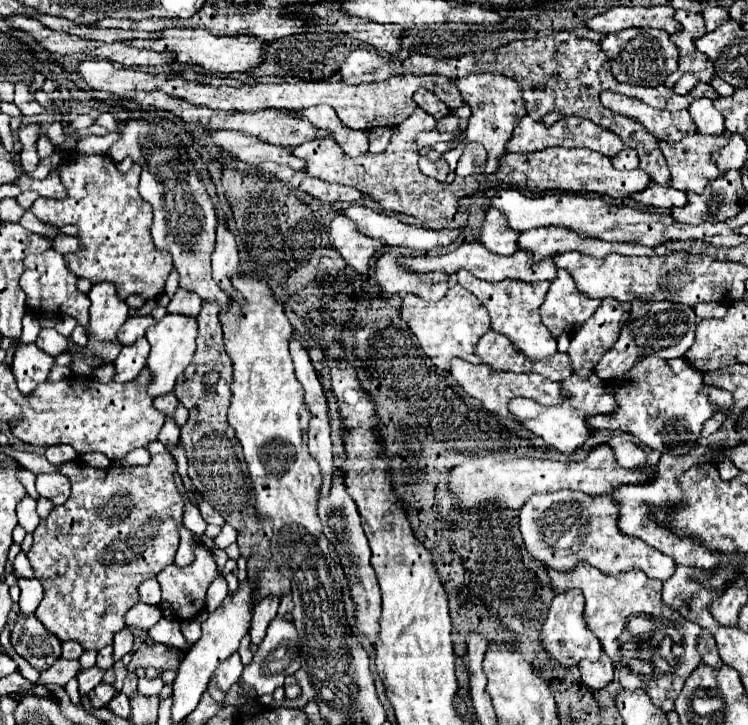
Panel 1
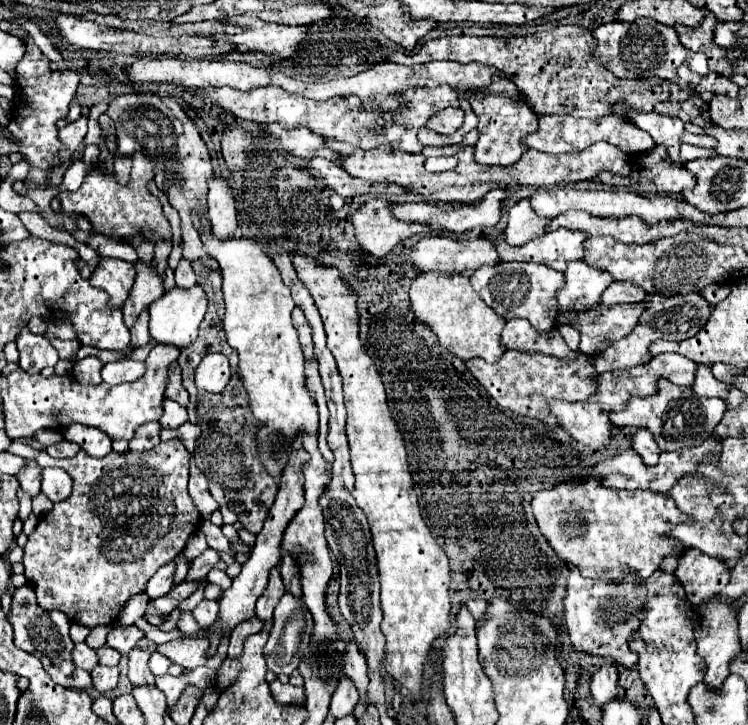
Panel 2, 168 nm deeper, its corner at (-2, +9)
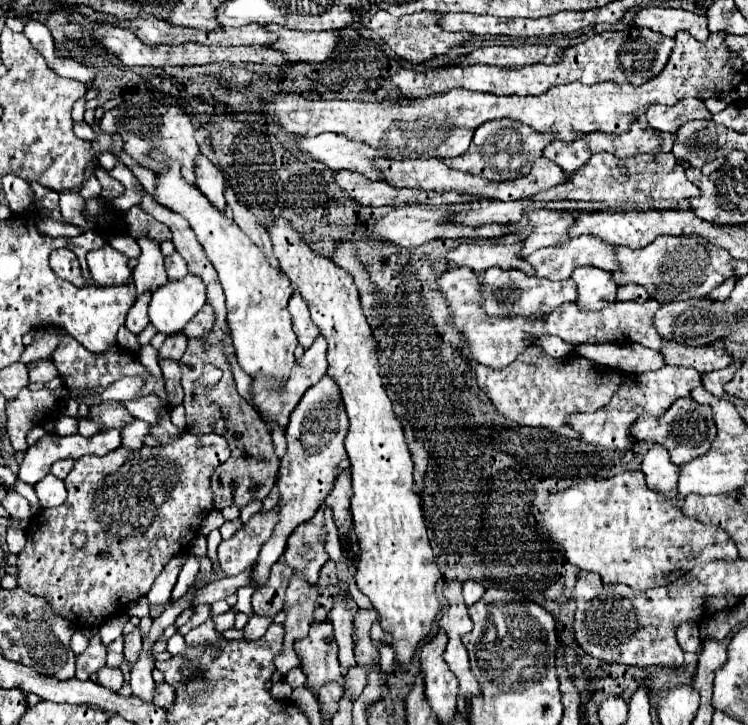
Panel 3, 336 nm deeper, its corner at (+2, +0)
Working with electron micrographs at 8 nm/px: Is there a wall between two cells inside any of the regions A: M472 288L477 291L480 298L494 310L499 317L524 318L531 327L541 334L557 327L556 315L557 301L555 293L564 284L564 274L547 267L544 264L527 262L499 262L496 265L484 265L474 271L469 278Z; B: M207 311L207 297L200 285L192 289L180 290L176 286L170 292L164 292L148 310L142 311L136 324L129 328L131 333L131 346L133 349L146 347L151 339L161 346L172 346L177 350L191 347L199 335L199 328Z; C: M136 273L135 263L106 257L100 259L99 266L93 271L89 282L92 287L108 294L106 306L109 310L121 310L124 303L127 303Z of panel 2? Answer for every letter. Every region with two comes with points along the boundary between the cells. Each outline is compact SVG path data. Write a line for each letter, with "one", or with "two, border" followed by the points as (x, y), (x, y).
A: one
B: two, border (148, 310), (148, 331), (152, 338)
C: one

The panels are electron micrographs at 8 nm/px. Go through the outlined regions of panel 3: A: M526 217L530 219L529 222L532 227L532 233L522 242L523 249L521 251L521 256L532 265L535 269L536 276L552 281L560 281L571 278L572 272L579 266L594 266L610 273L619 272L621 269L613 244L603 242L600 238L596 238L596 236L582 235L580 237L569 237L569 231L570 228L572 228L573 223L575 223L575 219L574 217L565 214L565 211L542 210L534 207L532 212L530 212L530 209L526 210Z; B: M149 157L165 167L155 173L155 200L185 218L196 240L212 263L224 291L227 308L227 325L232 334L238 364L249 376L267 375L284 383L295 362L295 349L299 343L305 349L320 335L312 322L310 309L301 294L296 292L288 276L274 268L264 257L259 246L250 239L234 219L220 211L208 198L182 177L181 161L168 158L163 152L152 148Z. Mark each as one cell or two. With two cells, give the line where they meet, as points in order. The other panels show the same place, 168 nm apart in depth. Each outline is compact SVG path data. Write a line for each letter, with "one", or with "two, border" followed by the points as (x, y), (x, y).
A: two, border (569, 239), (555, 245), (540, 247), (525, 258)
B: two, border (295, 291), (287, 299), (287, 310), (298, 342)

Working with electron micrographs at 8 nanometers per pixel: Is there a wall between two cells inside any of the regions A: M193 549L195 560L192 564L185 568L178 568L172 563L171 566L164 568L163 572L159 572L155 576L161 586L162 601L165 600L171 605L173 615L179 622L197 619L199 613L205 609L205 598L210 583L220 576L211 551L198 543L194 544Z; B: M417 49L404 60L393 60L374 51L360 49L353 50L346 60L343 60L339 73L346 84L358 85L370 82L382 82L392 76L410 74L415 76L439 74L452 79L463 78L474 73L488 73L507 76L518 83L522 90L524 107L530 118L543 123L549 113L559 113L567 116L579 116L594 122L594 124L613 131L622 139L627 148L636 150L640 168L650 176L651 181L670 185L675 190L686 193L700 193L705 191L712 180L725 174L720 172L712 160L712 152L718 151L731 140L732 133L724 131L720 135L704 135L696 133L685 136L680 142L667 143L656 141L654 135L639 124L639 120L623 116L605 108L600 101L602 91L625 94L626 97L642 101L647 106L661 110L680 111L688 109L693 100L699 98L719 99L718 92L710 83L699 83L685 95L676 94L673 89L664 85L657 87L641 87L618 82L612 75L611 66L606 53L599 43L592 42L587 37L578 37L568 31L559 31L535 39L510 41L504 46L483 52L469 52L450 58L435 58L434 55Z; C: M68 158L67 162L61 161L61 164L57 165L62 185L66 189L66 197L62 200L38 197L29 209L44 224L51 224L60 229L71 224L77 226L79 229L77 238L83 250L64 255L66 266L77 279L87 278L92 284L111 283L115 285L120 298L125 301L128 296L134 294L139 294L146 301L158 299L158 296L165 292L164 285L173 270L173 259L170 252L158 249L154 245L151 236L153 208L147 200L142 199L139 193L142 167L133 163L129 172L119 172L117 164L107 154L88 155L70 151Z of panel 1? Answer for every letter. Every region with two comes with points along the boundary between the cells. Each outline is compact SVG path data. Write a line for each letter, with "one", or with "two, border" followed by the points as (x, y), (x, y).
A: one
B: two, border (657, 141), (658, 149), (669, 169), (670, 184)
C: one

